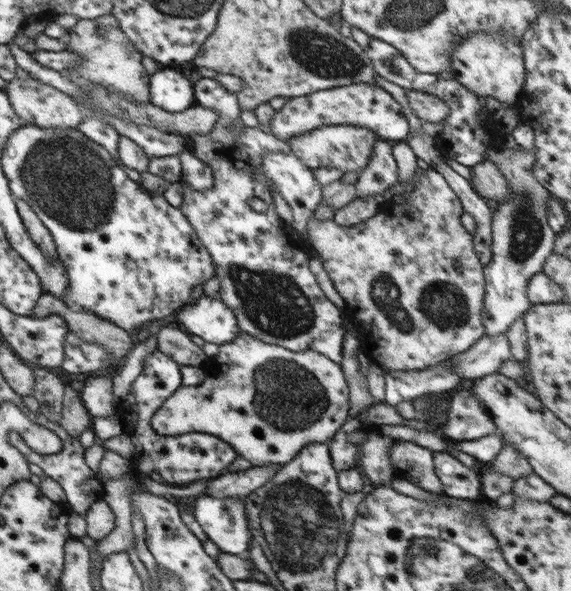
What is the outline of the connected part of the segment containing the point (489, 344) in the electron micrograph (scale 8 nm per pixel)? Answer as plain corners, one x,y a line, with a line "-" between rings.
507,333
493,337
483,335
464,353
457,353
447,360
446,366
461,379
474,380
499,371
501,364
511,358

